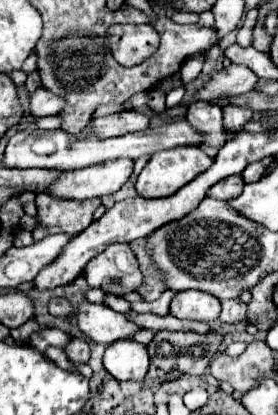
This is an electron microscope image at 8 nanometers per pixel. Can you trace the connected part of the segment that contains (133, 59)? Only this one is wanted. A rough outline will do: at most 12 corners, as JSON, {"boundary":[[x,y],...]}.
{"boundary":[[112,25],[114,59],[134,67],[158,49],[152,25]]}

